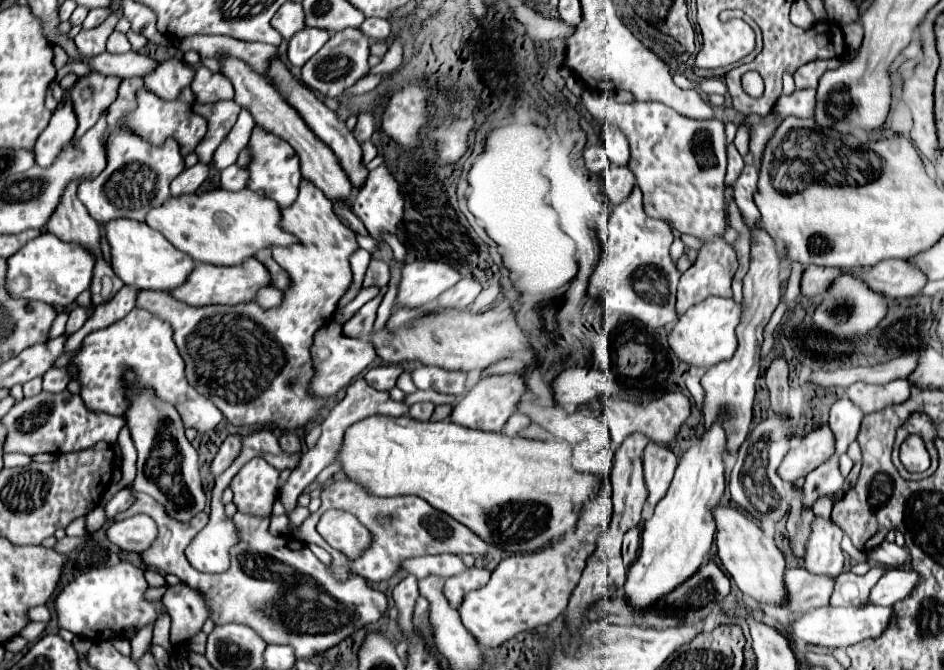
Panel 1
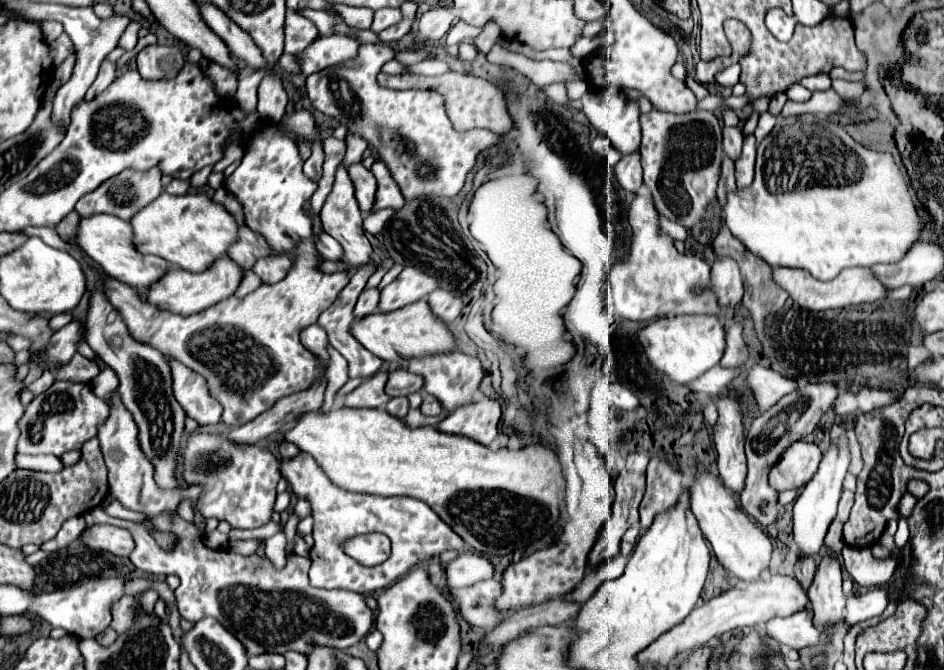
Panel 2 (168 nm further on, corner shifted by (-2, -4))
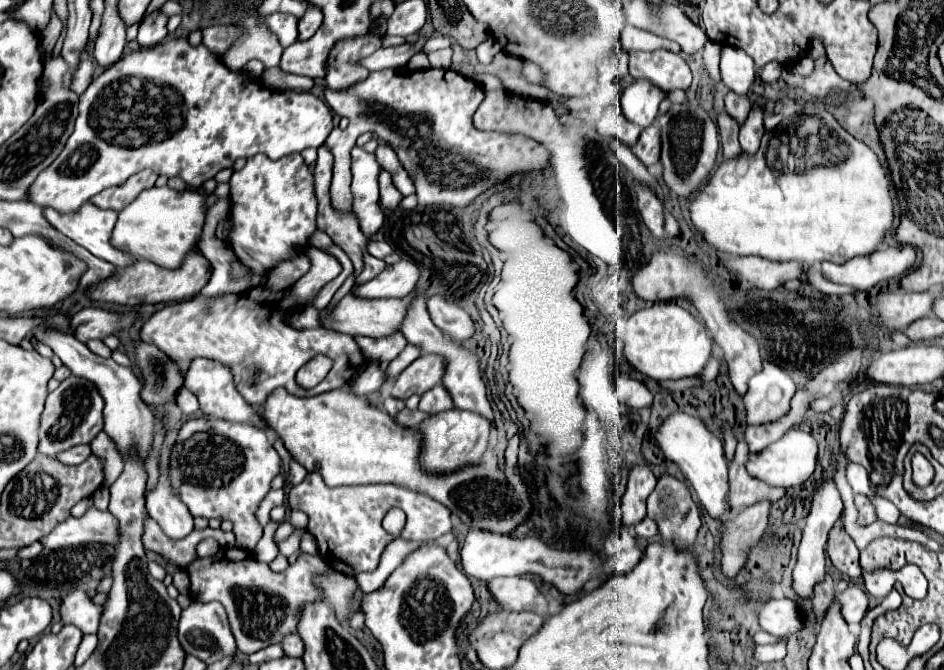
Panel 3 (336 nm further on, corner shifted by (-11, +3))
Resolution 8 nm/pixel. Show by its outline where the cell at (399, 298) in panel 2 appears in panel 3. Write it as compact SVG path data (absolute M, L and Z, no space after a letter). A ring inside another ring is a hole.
M401 260L387 266L381 274L365 284L355 284L351 294L359 298L405 298L415 290L419 282L419 270L413 262Z

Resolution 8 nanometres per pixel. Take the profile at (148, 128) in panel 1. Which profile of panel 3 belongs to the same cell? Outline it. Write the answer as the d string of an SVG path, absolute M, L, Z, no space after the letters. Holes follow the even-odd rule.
M175 38L175 40L161 42L161 44L151 46L151 48L141 48L137 52L129 52L129 54L121 56L113 66L105 68L97 78L93 78L89 88L81 94L79 116L77 116L77 122L75 122L75 132L69 136L69 140L67 140L63 152L59 154L59 158L45 172L41 172L41 176L33 182L33 188L29 192L29 200L39 204L41 208L51 206L51 208L55 208L59 212L77 212L81 208L81 204L87 202L91 196L99 194L105 188L121 186L129 176L137 174L143 168L149 168L155 174L161 174L161 176L179 176L179 178L185 180L185 184L189 188L201 188L203 182L213 178L219 170L233 168L237 158L251 158L255 154L265 154L271 160L279 160L285 154L301 152L305 148L319 148L325 142L325 138L329 136L331 128L333 128L333 120L331 120L329 106L321 98L313 96L311 92L297 92L297 90L277 90L277 92L273 92L273 90L261 86L251 76L245 76L241 70L237 70L237 72L229 70L221 62L221 58L217 54L213 54L207 46L203 46L203 44L191 46L187 42L187 38Z

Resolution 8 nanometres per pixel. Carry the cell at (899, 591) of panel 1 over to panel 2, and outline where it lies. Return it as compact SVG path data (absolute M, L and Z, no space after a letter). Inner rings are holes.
M884 587L868 589L866 593L860 593L860 595L846 599L844 619L854 625L860 621L878 617L878 615L882 615L882 611L886 609L888 603L890 603L890 593Z

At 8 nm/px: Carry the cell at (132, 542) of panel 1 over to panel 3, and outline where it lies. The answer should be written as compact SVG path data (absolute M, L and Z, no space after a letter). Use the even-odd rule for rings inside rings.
M89 508L81 518L69 516L59 522L55 530L39 540L47 550L61 550L77 544L89 542L117 542L117 520L109 512L101 512L97 508Z

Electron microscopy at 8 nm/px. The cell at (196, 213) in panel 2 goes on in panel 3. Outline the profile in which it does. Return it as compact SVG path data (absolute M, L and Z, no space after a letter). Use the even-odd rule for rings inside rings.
M163 186L163 188L149 188L145 192L141 192L131 204L127 204L121 212L119 212L119 218L117 218L117 224L113 228L113 234L111 234L111 246L133 256L135 260L149 260L153 264L157 264L159 268L177 268L181 266L183 258L191 252L191 248L197 244L197 240L201 238L201 230L203 230L203 222L205 222L205 206L203 206L205 198L195 192L195 190L183 190L183 192L177 192L177 190L171 190L169 186Z

